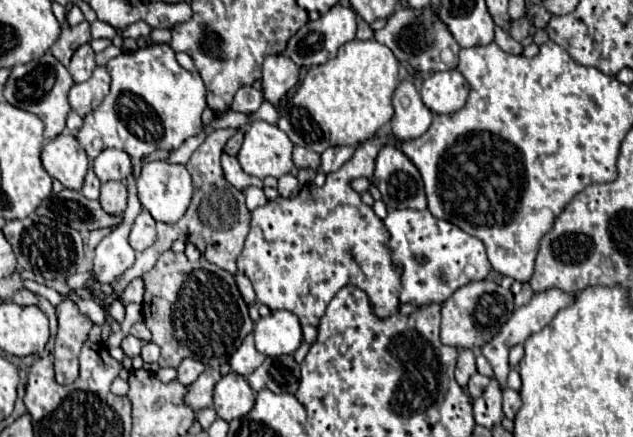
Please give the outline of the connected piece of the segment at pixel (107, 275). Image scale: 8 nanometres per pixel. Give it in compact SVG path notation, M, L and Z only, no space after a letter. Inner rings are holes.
M133 175L127 177L127 187L129 187L129 205L127 205L127 211L123 213L123 223L95 247L93 275L99 283L113 283L135 261L135 251L131 249L131 245L127 241L131 223L133 223L135 215L141 211L141 203L135 195Z

